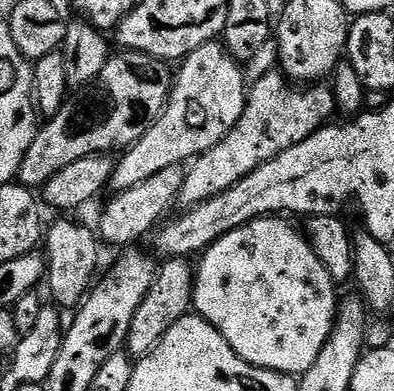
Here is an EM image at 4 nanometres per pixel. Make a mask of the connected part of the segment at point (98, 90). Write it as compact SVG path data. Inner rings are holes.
M124 50L110 55L103 66L99 78L89 87L74 91L59 110L59 114L48 117L40 125L37 137L31 142L27 154L23 154L23 162L17 171L17 180L25 187L34 190L44 189L45 184L63 166L71 166L71 162L79 162L79 158L113 154L132 146L136 140L143 138L145 131L161 117L162 110L169 100L171 91L171 72L168 72L166 61L156 60L142 52L126 52Z

